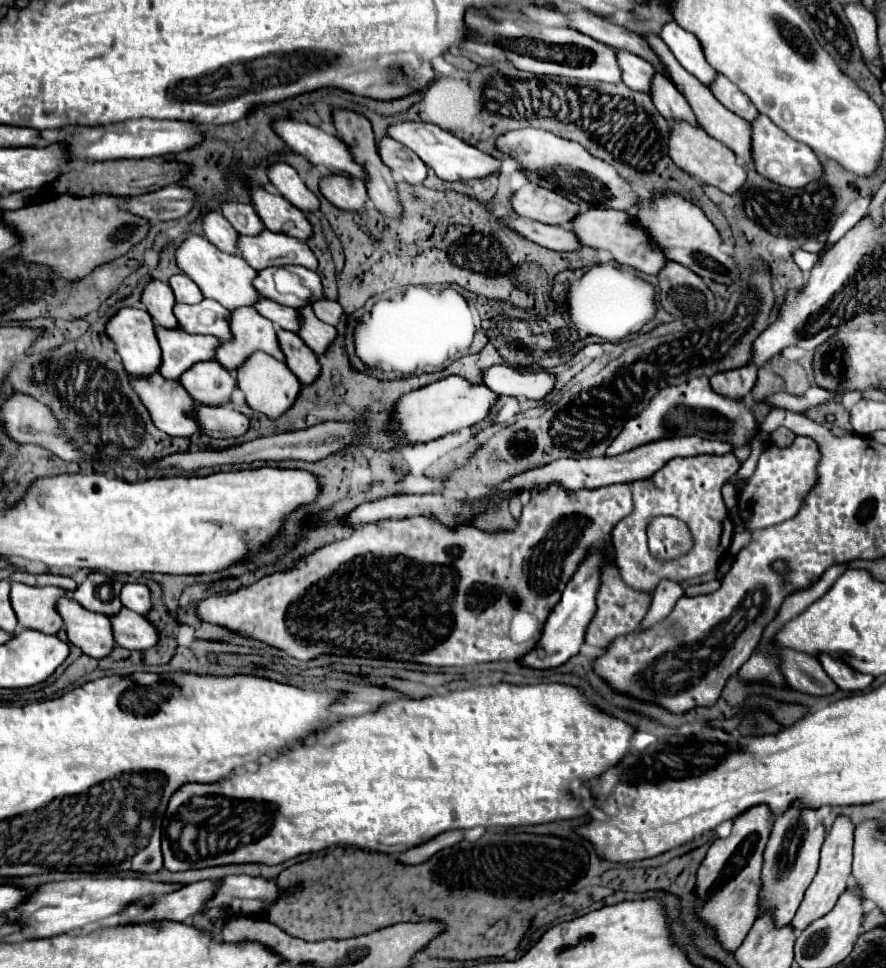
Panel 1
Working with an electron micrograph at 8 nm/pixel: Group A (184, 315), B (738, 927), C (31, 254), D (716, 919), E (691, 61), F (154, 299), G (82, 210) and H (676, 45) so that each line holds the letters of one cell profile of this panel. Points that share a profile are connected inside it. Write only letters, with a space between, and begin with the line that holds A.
A
B D
C G
E H
F

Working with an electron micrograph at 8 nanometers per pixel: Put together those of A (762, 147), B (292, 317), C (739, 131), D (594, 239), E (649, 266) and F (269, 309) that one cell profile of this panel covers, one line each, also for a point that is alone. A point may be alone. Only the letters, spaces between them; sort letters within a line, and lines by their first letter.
A
B F
C
D E

